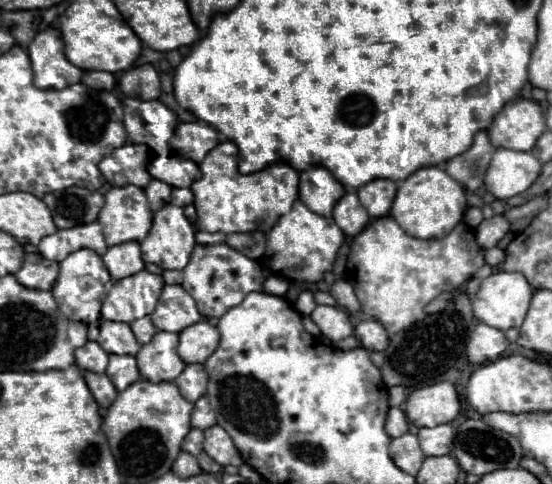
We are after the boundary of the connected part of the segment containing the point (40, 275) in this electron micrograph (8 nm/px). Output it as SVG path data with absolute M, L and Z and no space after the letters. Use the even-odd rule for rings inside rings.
M26 254L24 266L16 272L18 282L26 288L50 290L58 276L58 262L50 262L40 254Z

